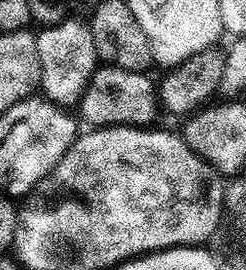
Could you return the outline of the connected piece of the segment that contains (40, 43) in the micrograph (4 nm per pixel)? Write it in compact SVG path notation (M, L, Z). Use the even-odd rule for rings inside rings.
M74 18L65 20L61 24L42 27L40 31L36 33L40 91L44 99L51 101L52 104L76 105L93 73L99 67L95 42L91 38L89 29L80 19Z

